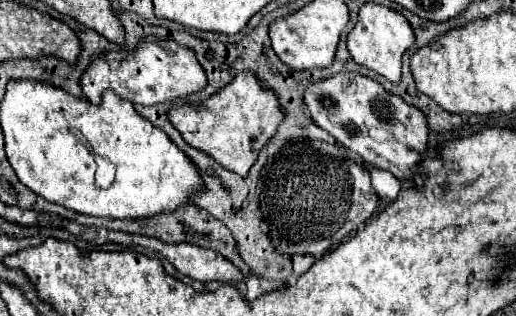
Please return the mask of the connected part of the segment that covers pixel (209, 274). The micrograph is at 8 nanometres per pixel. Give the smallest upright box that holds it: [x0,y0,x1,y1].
[108,231,244,281]

